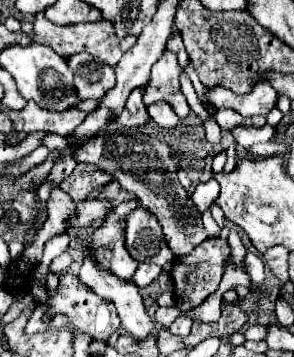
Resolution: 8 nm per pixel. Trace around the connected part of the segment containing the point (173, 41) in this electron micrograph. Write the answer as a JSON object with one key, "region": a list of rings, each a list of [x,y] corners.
{"region":[[[171,34],[169,42],[167,42],[167,50],[173,50],[177,54],[183,68],[189,64],[189,58],[187,58],[187,52],[185,52],[185,46],[183,46],[183,40],[179,34]]]}

